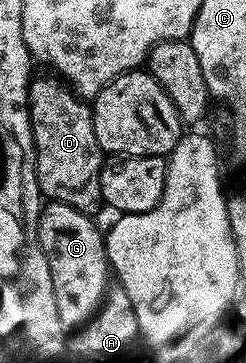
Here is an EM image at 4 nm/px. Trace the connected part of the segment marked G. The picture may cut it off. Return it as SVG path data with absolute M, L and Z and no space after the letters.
M49 202L46 203L44 207L42 207L41 219L37 222L39 242L41 243L43 254L47 258L47 266L51 270L51 282L55 286L55 306L59 306L59 318L63 318L65 327L70 330L80 329L82 326L88 325L90 321L92 321L94 317L96 317L101 306L101 300L103 299L103 297L105 297L105 290L111 283L111 269L109 266L109 259L107 258L107 254L105 253L105 237L103 235L102 229L97 229L97 224L93 220L96 219L94 219L92 215L80 212L79 210L75 210L71 206L67 206L66 204L59 204L56 202Z

